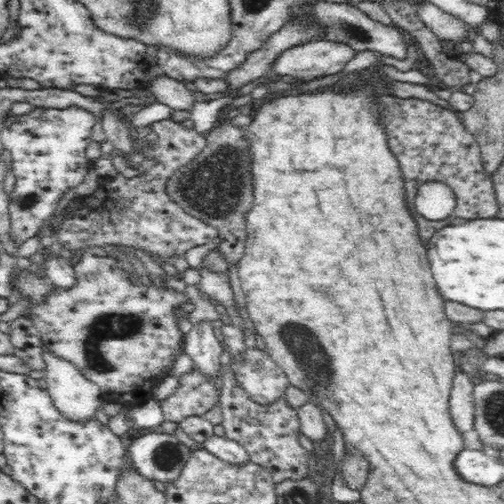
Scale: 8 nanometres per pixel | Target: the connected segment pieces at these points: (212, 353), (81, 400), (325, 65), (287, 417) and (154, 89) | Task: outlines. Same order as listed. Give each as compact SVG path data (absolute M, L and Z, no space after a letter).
M212 321L198 322L185 336L185 354L192 358L196 370L210 379L217 377L222 368L220 356L224 351L213 325Z
M42 344L42 349L44 350L42 358L47 366L44 371L46 390L49 392L54 406L58 408L58 411L60 411L66 419L74 422L94 419L96 410L102 406L104 401L99 386L82 375L82 373L78 371L78 368L72 365L70 361L53 354L44 344Z
M308 40L280 53L269 74L276 78L291 76L303 82L312 81L341 72L356 53L356 49L342 42Z
M227 368L222 378L219 405L222 411L221 425L225 428L225 436L240 443L248 453L250 461L267 468L276 485L286 479L298 482L308 474L308 458L306 449L298 441L300 421L297 409L292 408L285 399L273 404L258 404L250 395L237 385L231 369Z
M164 74L157 77L152 84L146 88L156 97L158 103L162 103L174 111L192 111L196 103L194 92L188 90L183 82L166 77Z

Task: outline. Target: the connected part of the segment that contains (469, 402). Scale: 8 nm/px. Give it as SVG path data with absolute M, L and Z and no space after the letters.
M457 371L452 378L452 388L448 405L450 417L460 433L473 430L475 417L475 402L473 397L474 383L464 371Z

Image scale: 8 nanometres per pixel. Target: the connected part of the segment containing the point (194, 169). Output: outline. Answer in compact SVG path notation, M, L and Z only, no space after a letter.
M223 121L218 127L211 129L206 135L206 147L198 153L188 164L178 169L174 175L166 181L166 192L170 200L178 207L184 209L190 216L199 219L216 229L220 237L219 253L229 262L229 267L242 258L246 244L246 212L252 208L252 164L251 143L247 138L247 127L238 127L238 124L231 124L230 121Z

